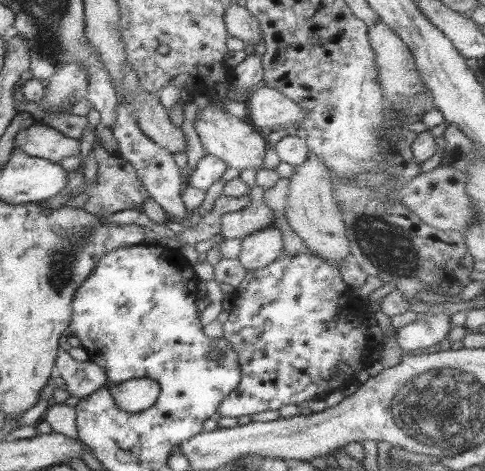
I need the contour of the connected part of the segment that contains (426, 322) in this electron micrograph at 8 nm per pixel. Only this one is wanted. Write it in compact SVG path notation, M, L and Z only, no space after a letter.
M431 310L418 314L412 322L397 329L396 341L408 354L433 351L438 349L438 344L448 336L451 328L449 315L435 315Z

